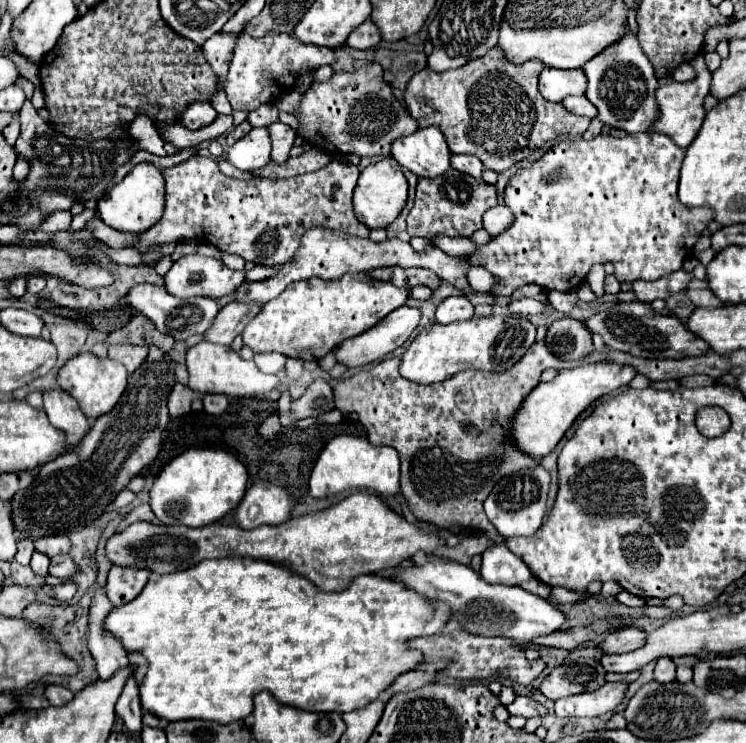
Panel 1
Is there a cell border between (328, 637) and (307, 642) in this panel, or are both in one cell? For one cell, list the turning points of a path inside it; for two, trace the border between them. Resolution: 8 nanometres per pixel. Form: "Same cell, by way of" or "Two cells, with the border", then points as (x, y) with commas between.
Same cell, by way of (318, 635)

